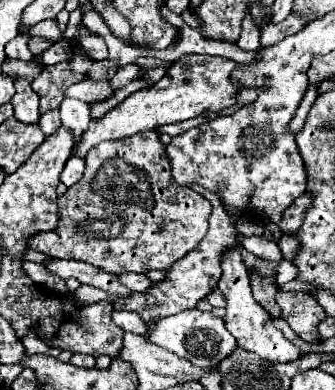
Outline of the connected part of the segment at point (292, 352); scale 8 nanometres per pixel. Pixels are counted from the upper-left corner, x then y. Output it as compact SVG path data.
M228 251L224 255L222 261L222 277L218 281L218 289L222 293L222 297L226 299L226 315L224 315L224 323L228 327L228 331L236 337L238 347L242 347L244 351L256 353L262 359L268 361L276 361L276 363L286 363L286 361L294 361L298 359L302 353L298 351L298 347L294 347L294 343L290 343L280 329L274 327L270 315L262 309L262 305L258 305L252 297L252 287L250 287L250 275L242 263L242 257L238 251Z

